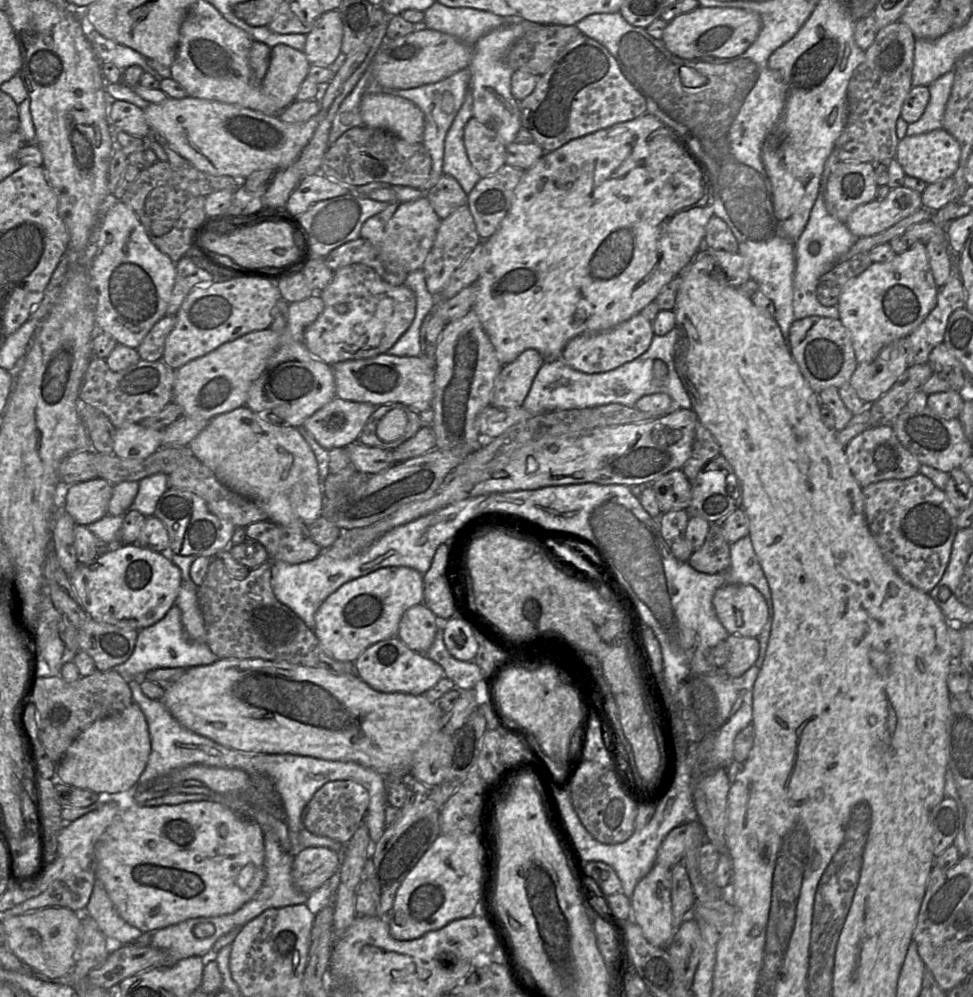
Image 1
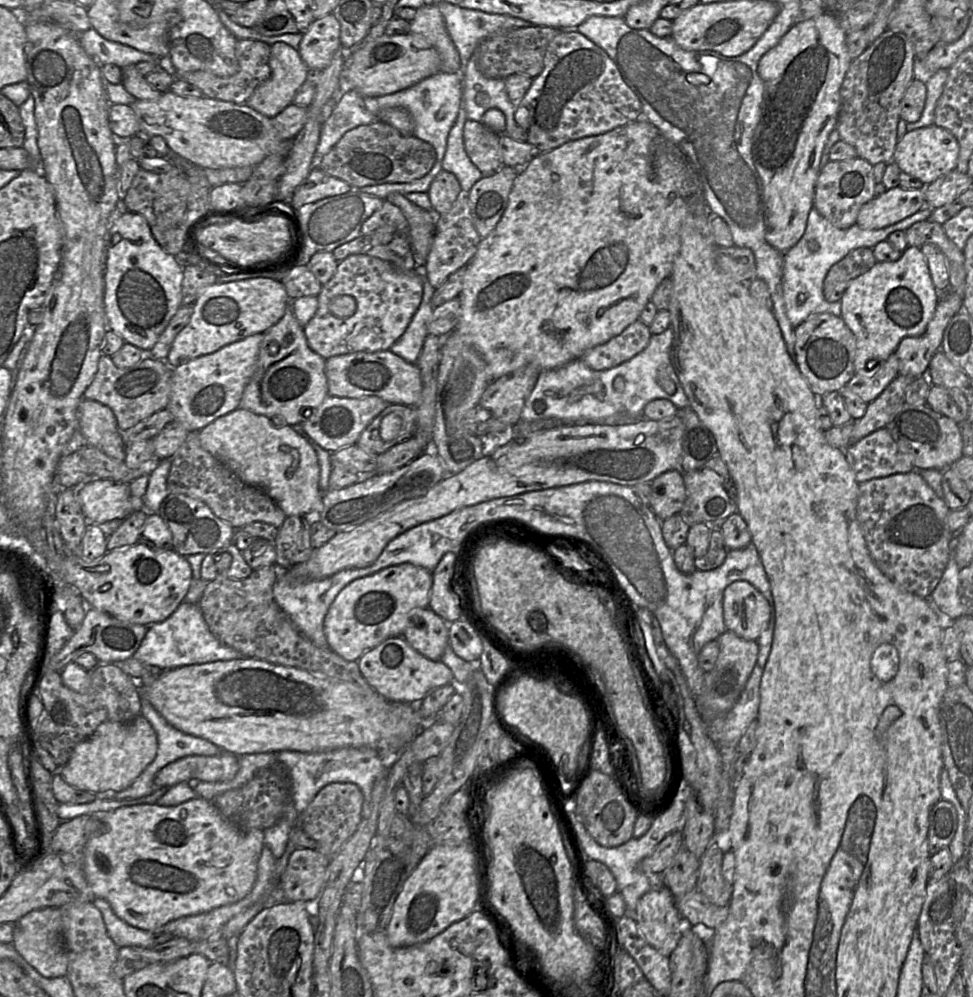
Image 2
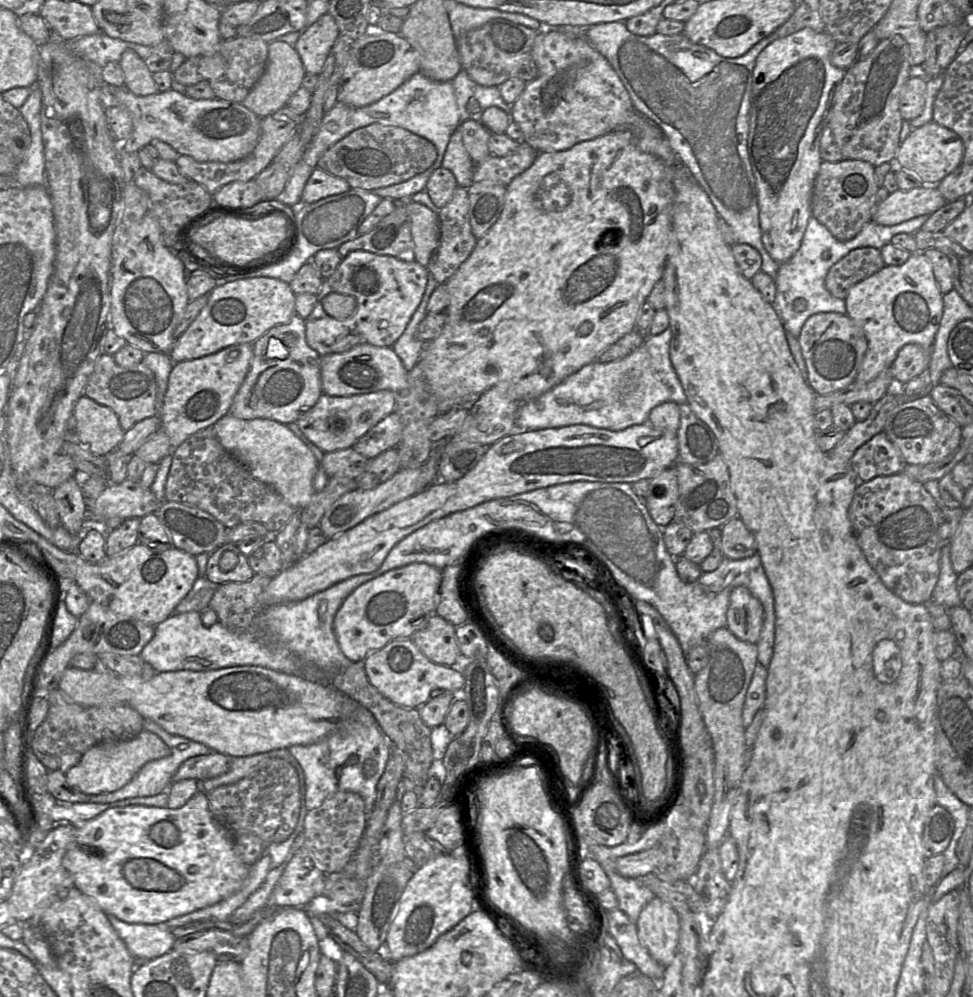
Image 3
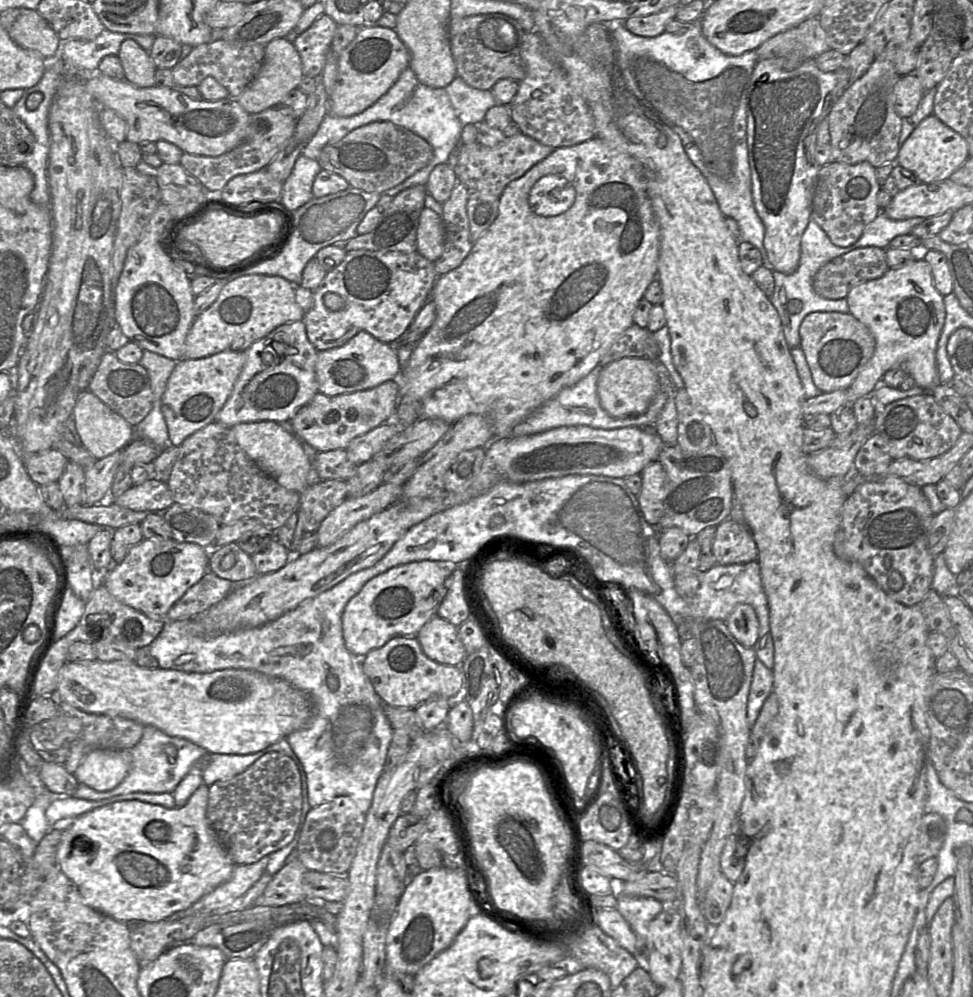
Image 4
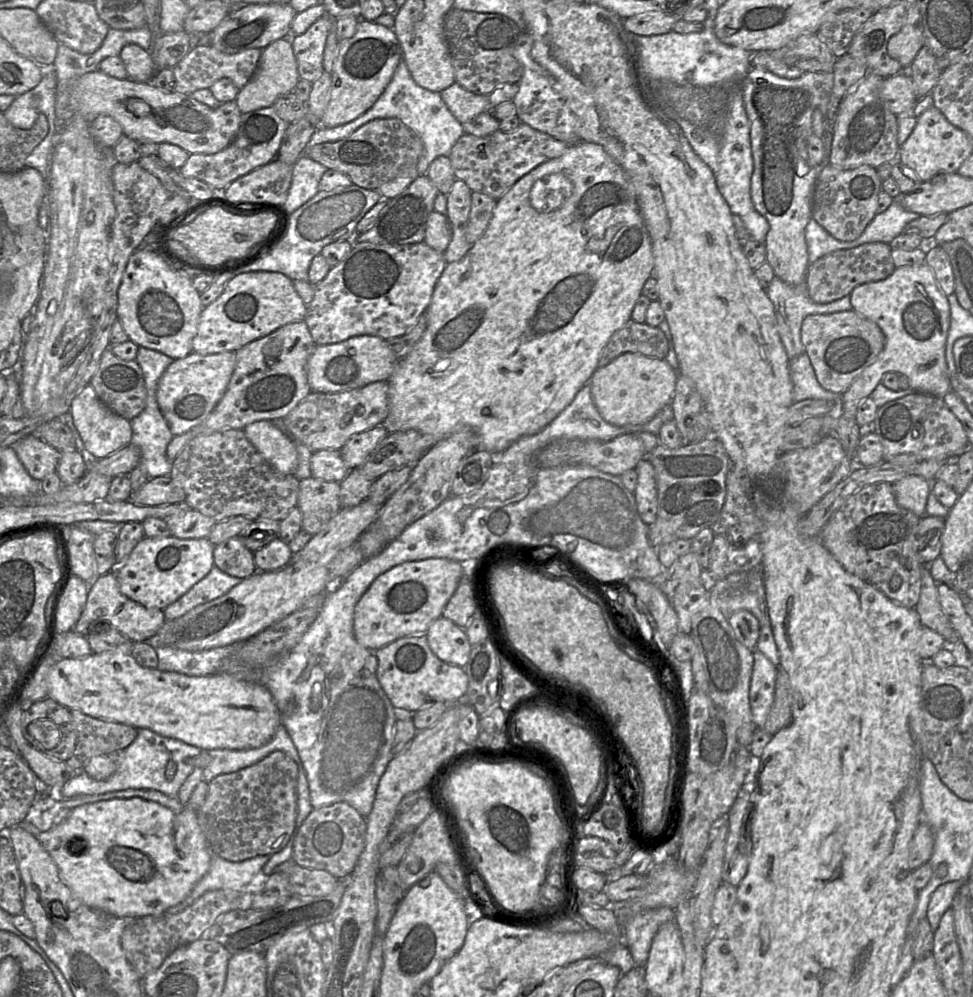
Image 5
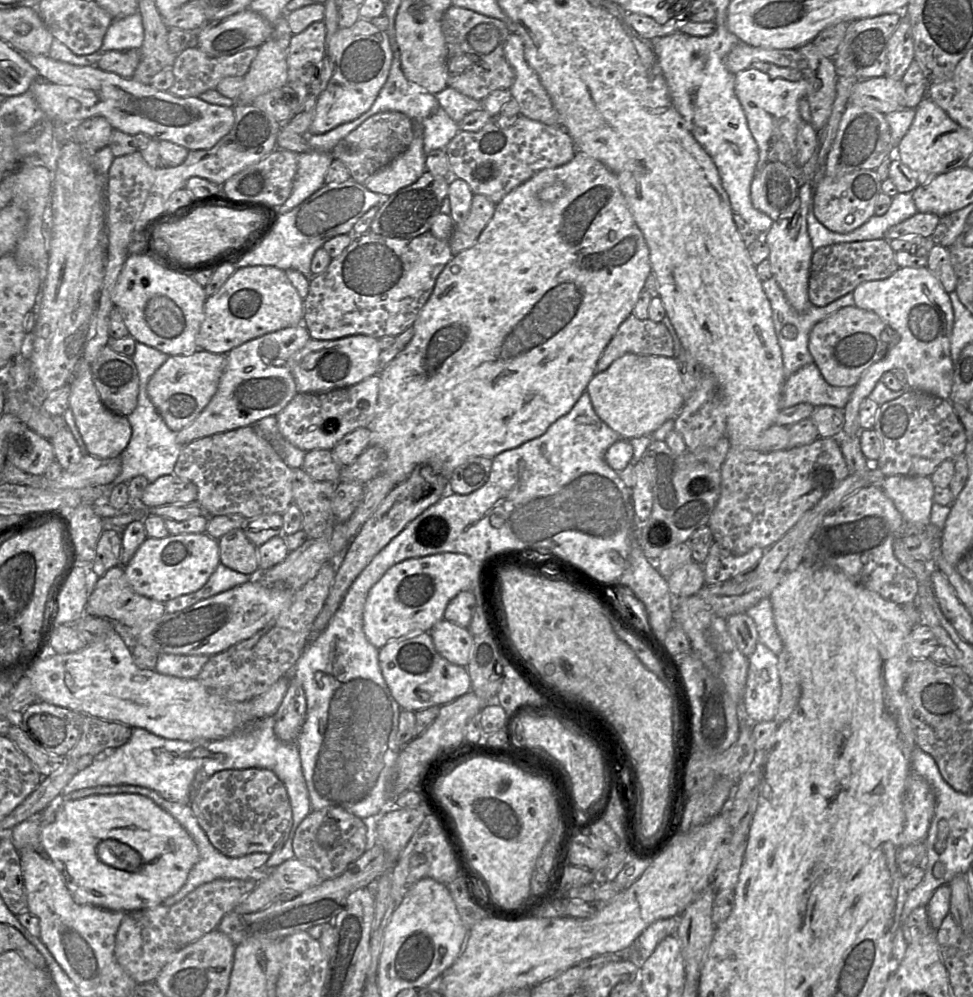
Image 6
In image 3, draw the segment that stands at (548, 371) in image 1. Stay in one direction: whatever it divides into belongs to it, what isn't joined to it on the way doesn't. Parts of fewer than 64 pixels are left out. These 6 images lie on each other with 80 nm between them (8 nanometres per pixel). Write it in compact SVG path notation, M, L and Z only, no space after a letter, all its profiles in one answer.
M669 327L660 334L649 334L643 344L625 358L608 363L599 361L589 363L539 398L523 402L519 408L516 424L511 434L576 424L619 431L647 422L651 410L661 403L669 401L678 405L687 403L682 384L670 360L671 338L672 332Z

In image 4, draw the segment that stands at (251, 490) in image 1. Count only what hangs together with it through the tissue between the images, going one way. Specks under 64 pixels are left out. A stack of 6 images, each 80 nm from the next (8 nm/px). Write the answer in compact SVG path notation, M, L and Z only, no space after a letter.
M275 421L239 423L230 430L247 456L267 475L281 486L301 494L307 487L307 474L311 468L310 459L298 440Z

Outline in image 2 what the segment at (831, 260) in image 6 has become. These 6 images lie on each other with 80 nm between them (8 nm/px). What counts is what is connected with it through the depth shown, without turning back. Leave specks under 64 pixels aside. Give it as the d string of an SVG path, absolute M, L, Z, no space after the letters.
M859 248L834 264L823 283L823 296L828 302L840 302L849 284L877 263L871 248Z

